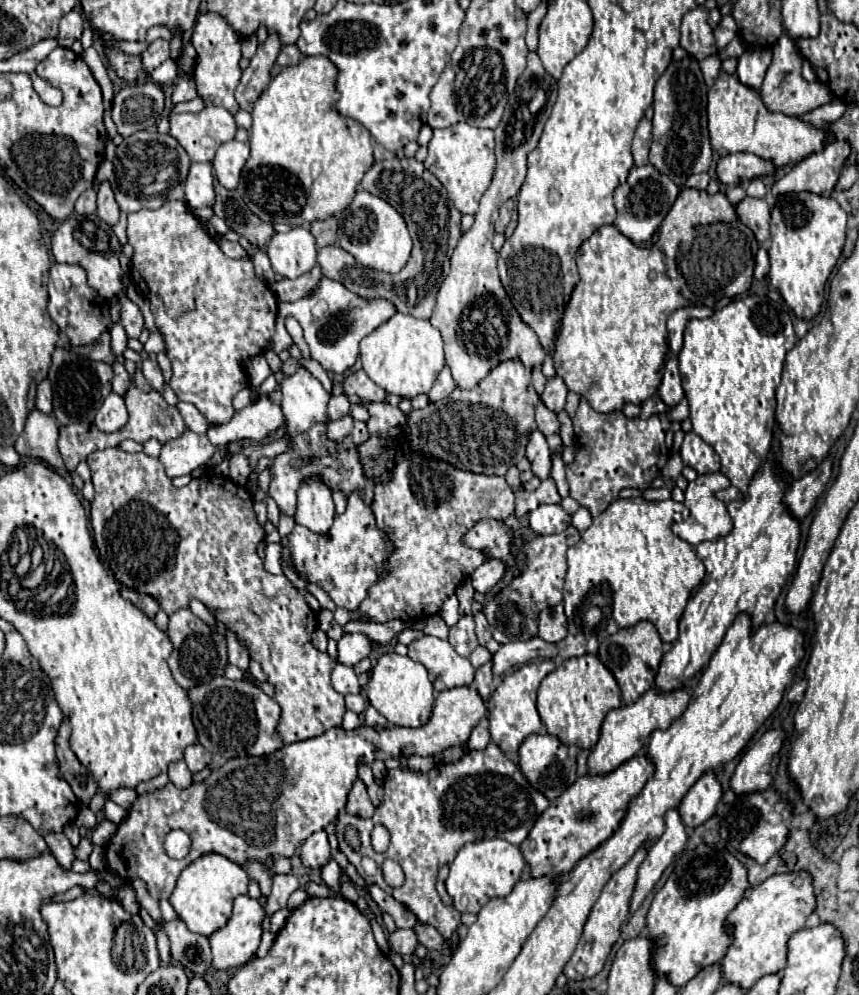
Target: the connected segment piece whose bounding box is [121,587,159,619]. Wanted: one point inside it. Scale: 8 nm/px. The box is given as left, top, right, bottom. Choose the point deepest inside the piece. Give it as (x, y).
(146, 603)

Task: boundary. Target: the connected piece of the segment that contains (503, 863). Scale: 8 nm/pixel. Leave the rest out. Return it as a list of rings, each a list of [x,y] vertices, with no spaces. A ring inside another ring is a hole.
[[[483,839],[477,843],[467,843],[449,865],[449,877],[445,881],[447,893],[453,897],[453,907],[459,913],[479,913],[479,909],[495,897],[507,897],[521,873],[525,871],[525,861],[519,847],[503,839]]]

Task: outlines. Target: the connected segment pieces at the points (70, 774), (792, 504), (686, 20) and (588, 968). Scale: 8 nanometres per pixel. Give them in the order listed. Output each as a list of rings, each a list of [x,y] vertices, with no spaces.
[[[63,721],[59,727],[59,735],[55,739],[59,771],[61,771],[61,777],[71,785],[71,789],[73,789],[75,797],[81,801],[81,805],[89,805],[91,797],[97,793],[97,783],[95,783],[93,775],[89,773],[89,769],[83,763],[79,763],[79,759],[71,751],[69,737],[71,737],[71,727],[67,721]]]
[[[825,459],[815,471],[803,475],[801,479],[793,481],[787,489],[787,493],[783,495],[783,503],[787,507],[787,511],[791,513],[791,517],[795,519],[803,519],[815,505],[815,501],[819,499],[819,495],[823,493],[827,481],[831,477],[831,459]]]
[[[699,5],[683,17],[681,25],[681,47],[699,61],[717,53],[713,31],[707,25],[707,15],[709,11],[703,5]]]
[[[641,847],[641,849],[631,857],[631,861],[629,861],[627,865],[623,865],[623,867],[607,881],[607,885],[605,885],[601,897],[597,899],[597,903],[593,905],[593,909],[591,909],[591,913],[589,913],[589,919],[587,919],[587,923],[585,923],[585,929],[583,929],[583,935],[581,935],[581,939],[579,939],[577,951],[575,951],[575,955],[571,957],[567,969],[573,969],[577,963],[583,963],[583,965],[585,965],[585,973],[583,973],[585,979],[595,977],[595,975],[603,969],[603,965],[605,965],[605,961],[607,961],[607,957],[609,957],[609,953],[611,953],[611,947],[613,947],[615,941],[619,939],[621,925],[627,921],[627,915],[629,915],[629,899],[631,899],[631,893],[633,893],[633,887],[635,887],[637,869],[639,869],[641,861],[643,861],[645,855],[647,855],[645,851],[647,851],[647,849]]]

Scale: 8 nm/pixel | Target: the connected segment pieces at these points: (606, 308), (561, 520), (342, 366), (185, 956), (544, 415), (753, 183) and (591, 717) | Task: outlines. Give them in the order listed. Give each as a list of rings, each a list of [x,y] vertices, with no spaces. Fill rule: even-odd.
[[[681,189],[663,220],[658,235],[655,245],[647,249],[633,245],[625,235],[617,231],[617,227],[605,225],[599,227],[577,251],[581,281],[575,285],[565,307],[551,353],[555,373],[565,381],[567,389],[583,397],[599,413],[621,411],[627,403],[641,405],[657,393],[663,377],[663,363],[667,357],[665,321],[669,313],[687,305],[713,307],[723,297],[735,297],[749,291],[753,281],[755,255],[759,249],[757,239],[749,229],[741,225],[733,205],[723,193],[707,195],[707,191]]]
[[[539,505],[531,511],[529,525],[537,535],[563,533],[571,525],[571,515],[561,505]]]
[[[327,277],[321,279],[313,295],[297,305],[301,307],[297,311],[297,321],[303,327],[307,345],[311,347],[311,359],[319,361],[321,367],[331,373],[345,373],[345,369],[353,367],[359,357],[359,341],[395,315],[395,307],[385,299],[363,299]]]
[[[173,919],[163,927],[171,941],[173,961],[181,963],[191,975],[203,975],[211,969],[211,949],[207,937],[191,933],[181,919]]]
[[[541,403],[537,409],[535,409],[535,421],[537,421],[537,429],[549,437],[553,433],[559,433],[559,421],[557,421],[557,415],[553,411],[547,411],[547,407]]]
[[[751,179],[749,183],[747,183],[747,195],[749,197],[765,197],[765,193],[767,193],[767,187],[765,187],[765,183],[763,183],[763,179]]]
[[[583,655],[563,661],[541,681],[537,695],[537,711],[547,731],[561,743],[575,745],[579,749],[591,749],[597,743],[605,715],[619,705],[619,685],[611,671],[607,671],[607,667],[603,667],[603,663],[595,655]]]

